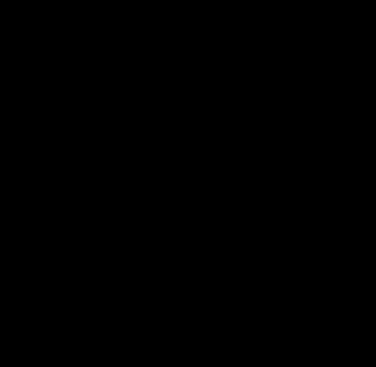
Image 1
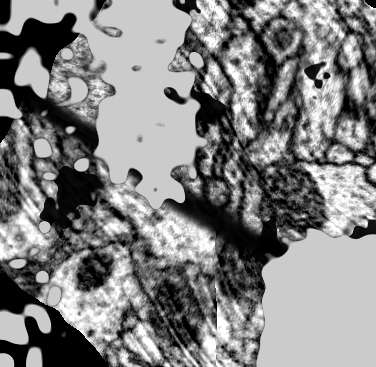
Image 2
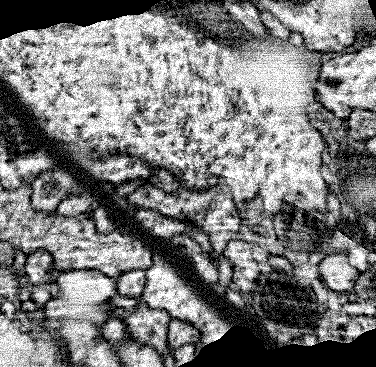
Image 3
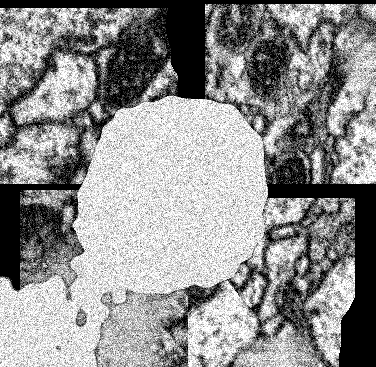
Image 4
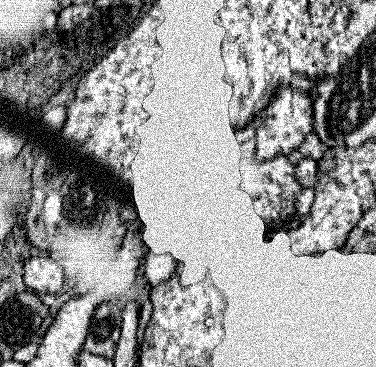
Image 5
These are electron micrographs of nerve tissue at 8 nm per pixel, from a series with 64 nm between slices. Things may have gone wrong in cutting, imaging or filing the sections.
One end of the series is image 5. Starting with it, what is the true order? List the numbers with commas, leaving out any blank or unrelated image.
5, 4, 2, 3

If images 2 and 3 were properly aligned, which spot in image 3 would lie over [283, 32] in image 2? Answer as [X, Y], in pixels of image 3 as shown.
[45, 187]

